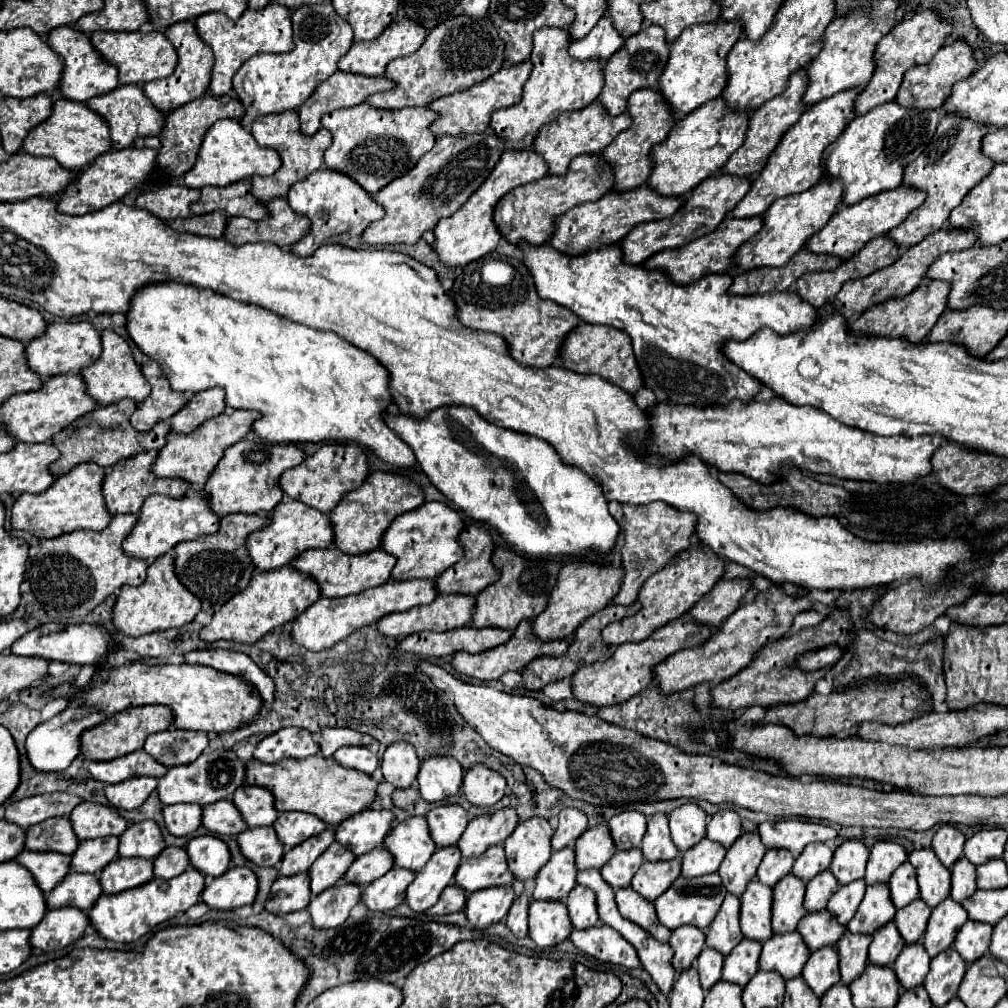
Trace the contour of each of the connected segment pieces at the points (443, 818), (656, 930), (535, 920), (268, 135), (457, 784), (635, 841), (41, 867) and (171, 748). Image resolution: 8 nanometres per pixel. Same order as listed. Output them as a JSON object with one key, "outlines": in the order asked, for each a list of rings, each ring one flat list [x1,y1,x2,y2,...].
{"outlines":[[[439,806,427,814,429,834,437,848,455,846,465,826,469,824,469,816,461,806]],[[621,888,615,892,615,900,619,906,619,912,623,918,635,922,637,926,641,926,643,930,647,930,653,938,657,938,659,942,667,944,671,930,665,928,657,914,655,914,655,906,651,902,647,902,643,896,639,896,633,888]],[[531,900,529,904,529,936,541,948,557,946,569,938,573,924,563,902]],[[295,110,287,112,287,114,271,114,267,118,259,118,253,128,251,128,253,138,257,140,259,146,263,148,275,148,275,152,281,156,281,168,267,178,255,176,251,180,251,192,255,194,257,200,261,202,269,202,273,198,283,198,287,196,287,190,291,188,291,184,307,178,311,172,319,170,323,164,323,152,331,146,331,134,327,130,319,130,313,136,303,136,299,132,299,116]],[[431,756,421,764,417,782,427,802,443,802,461,790,463,768,455,758]],[[621,812,609,820,609,832,617,850,639,848,645,834,647,818,639,812]],[[23,850,23,854,19,854,19,858,15,858,15,862,25,866,33,874,37,886,47,894,69,872,71,856,65,856,65,854,59,854,59,852]],[[169,728,147,736,143,750,151,754,159,764,173,768,173,766,189,764,197,760,199,754,207,748,207,744,209,744,209,738,205,732]]]}

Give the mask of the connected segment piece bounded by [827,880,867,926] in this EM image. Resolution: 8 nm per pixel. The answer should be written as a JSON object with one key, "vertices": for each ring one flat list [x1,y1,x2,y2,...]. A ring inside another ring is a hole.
{"vertices":[[855,880,847,886,839,886,839,890,831,896,831,902,827,904,827,910,835,916,835,920,839,924,847,924,853,916,855,910,859,908,859,902,863,900,865,894,865,882,863,880]]}

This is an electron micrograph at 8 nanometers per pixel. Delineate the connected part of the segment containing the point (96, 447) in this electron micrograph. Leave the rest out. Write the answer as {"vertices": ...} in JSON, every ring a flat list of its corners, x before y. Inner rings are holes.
{"vertices":[[119,400,109,406,97,406,93,412,79,418,79,426,67,426,61,432,57,432,51,438,51,442,61,452,61,456,49,466,51,474,57,478,81,462,95,462,107,468,107,466,113,466,121,458,129,458,133,454,147,452,147,450,159,450,165,444,165,434,171,428,165,422,159,422,153,430,137,432,129,424,129,416,133,414,135,406,137,404,133,400],[139,440,141,440,141,446,139,446]]}

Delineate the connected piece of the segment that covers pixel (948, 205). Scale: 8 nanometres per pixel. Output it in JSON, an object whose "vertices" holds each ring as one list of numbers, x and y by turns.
{"vertices":[[945,116,941,118,935,136,931,138,931,142,927,144,927,148,923,150,923,154,911,162,905,172,903,172,903,186,913,188,913,190,923,190,925,202,915,208,905,222,901,222,897,228,893,228,889,232,889,238,901,248,907,250,911,246,915,246,917,242,921,242,927,234,939,230,945,226,949,212,961,204,961,200,965,198,965,194,977,186,985,174,993,168,993,160,987,158,985,154,981,154,981,138,985,136,987,128,977,126,971,120,963,120,957,116]]}

